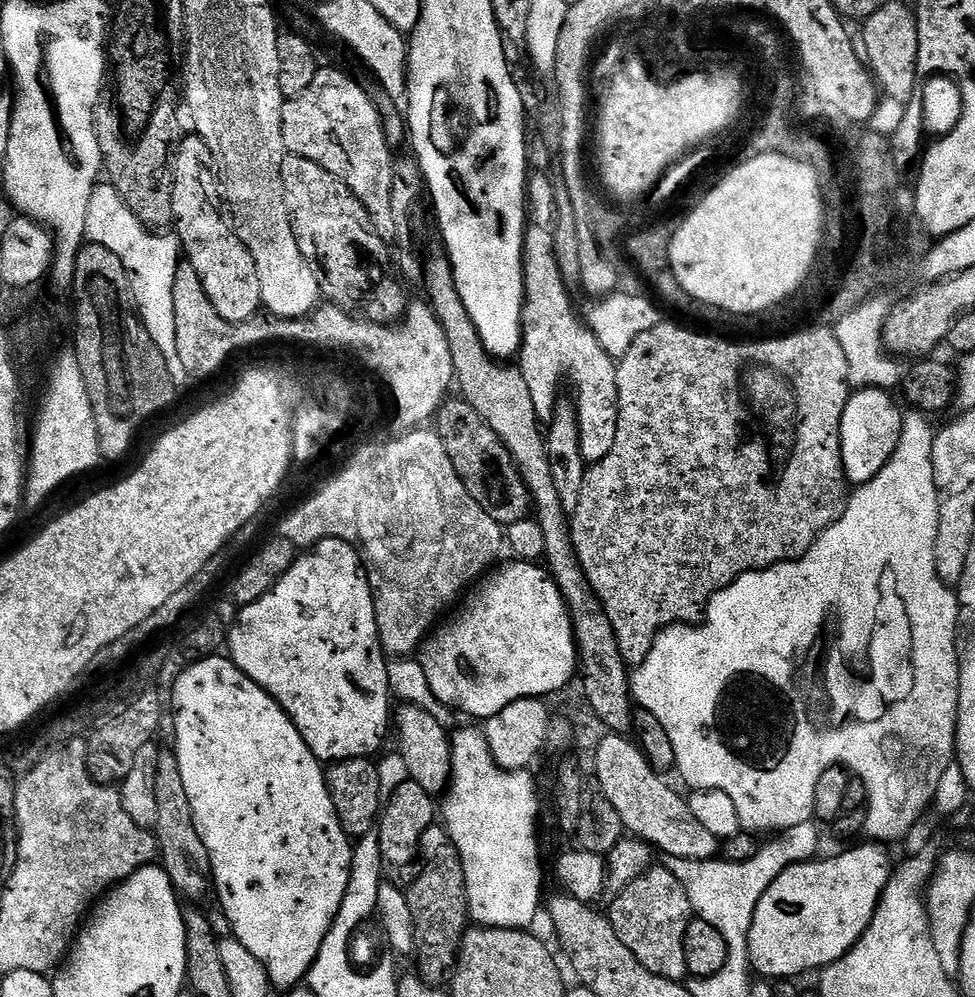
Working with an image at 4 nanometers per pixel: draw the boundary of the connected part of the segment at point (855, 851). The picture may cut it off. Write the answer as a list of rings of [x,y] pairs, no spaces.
[[[880,842],[867,843],[848,848],[837,856],[828,856],[825,860],[813,858],[803,864],[792,864],[782,870],[774,882],[770,882],[770,890],[762,894],[754,910],[754,922],[750,926],[748,939],[748,957],[761,977],[800,976],[807,968],[823,970],[859,942],[876,913],[878,902],[886,890],[886,882],[894,871],[894,860],[888,857],[884,849],[887,847]]]

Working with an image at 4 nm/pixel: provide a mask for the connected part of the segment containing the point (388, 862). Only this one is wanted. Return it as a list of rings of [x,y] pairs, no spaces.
[[[411,778],[402,786],[391,789],[389,798],[383,805],[375,829],[378,846],[382,854],[384,880],[397,886],[410,886],[420,876],[422,859],[420,860],[420,839],[428,832],[432,819],[437,819],[438,804],[434,801],[433,793],[422,790]]]

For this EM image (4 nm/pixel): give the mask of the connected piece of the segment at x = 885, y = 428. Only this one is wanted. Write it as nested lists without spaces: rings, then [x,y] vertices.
[[[857,389],[849,395],[840,423],[840,449],[843,468],[851,485],[859,486],[872,481],[893,456],[901,438],[903,415],[885,389]]]

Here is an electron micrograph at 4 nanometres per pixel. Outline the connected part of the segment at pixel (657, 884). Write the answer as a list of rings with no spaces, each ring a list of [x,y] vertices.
[[[653,866],[630,882],[617,896],[611,897],[612,909],[607,909],[608,920],[618,938],[654,974],[667,980],[683,981],[688,976],[684,939],[688,921],[693,919],[692,903],[676,875],[667,866]]]

